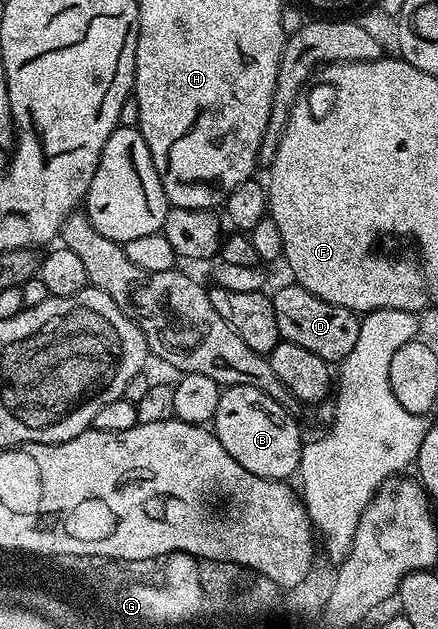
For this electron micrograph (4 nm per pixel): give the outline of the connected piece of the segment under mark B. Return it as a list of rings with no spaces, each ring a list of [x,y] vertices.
[[[229,386],[218,400],[214,433],[216,438],[254,476],[288,480],[300,469],[302,437],[300,426],[288,415],[289,407],[282,402],[275,402],[266,392],[249,386]]]

